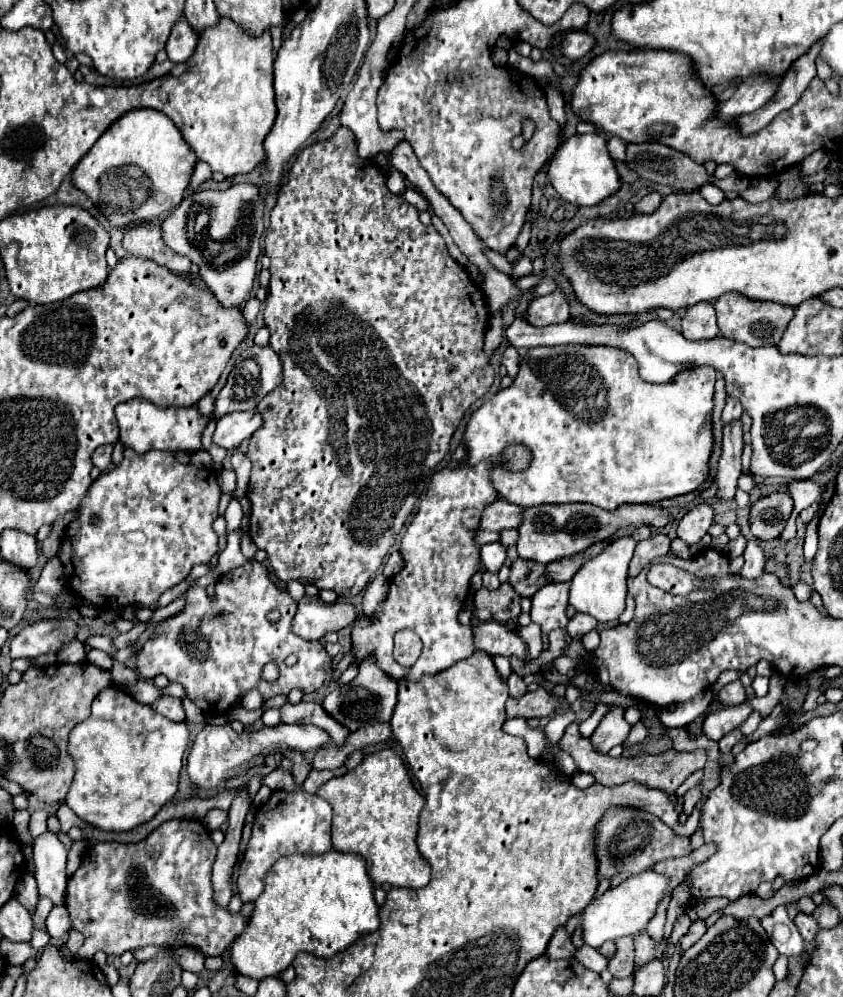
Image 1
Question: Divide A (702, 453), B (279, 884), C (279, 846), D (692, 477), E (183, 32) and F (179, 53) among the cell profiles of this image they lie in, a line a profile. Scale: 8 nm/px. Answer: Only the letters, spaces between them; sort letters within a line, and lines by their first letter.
A D
B
C
E F

